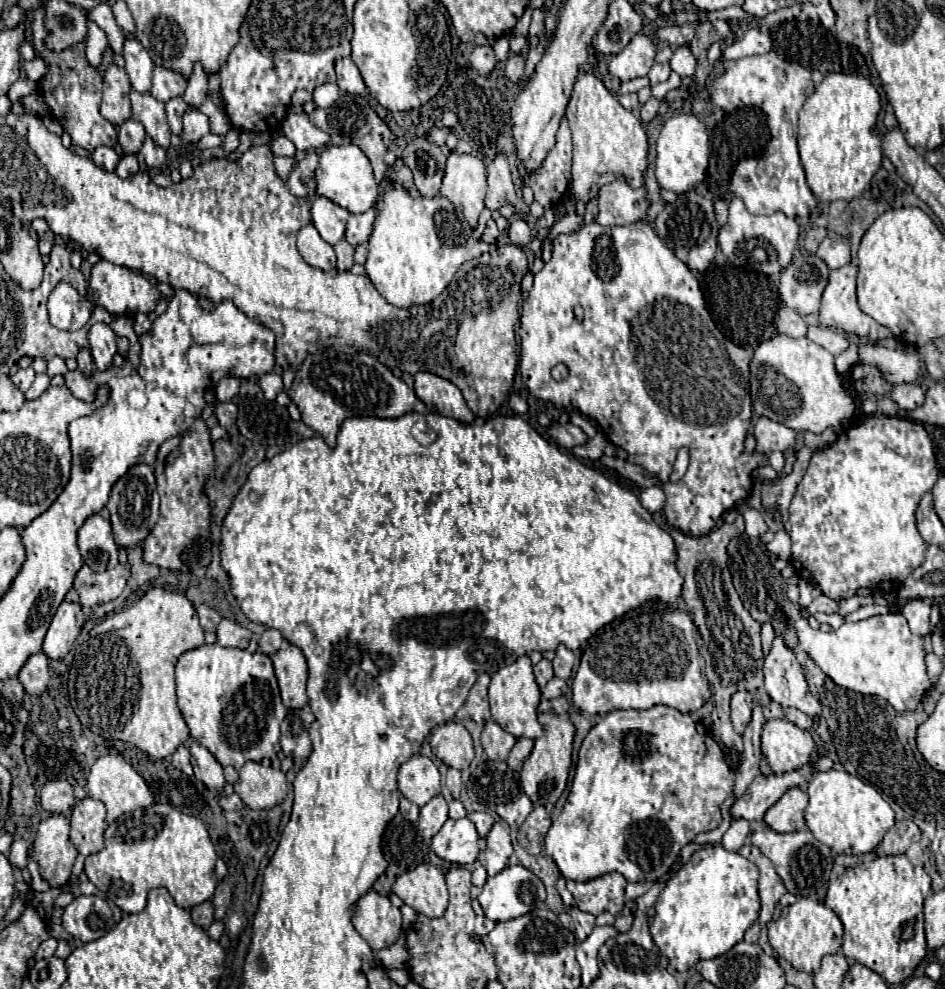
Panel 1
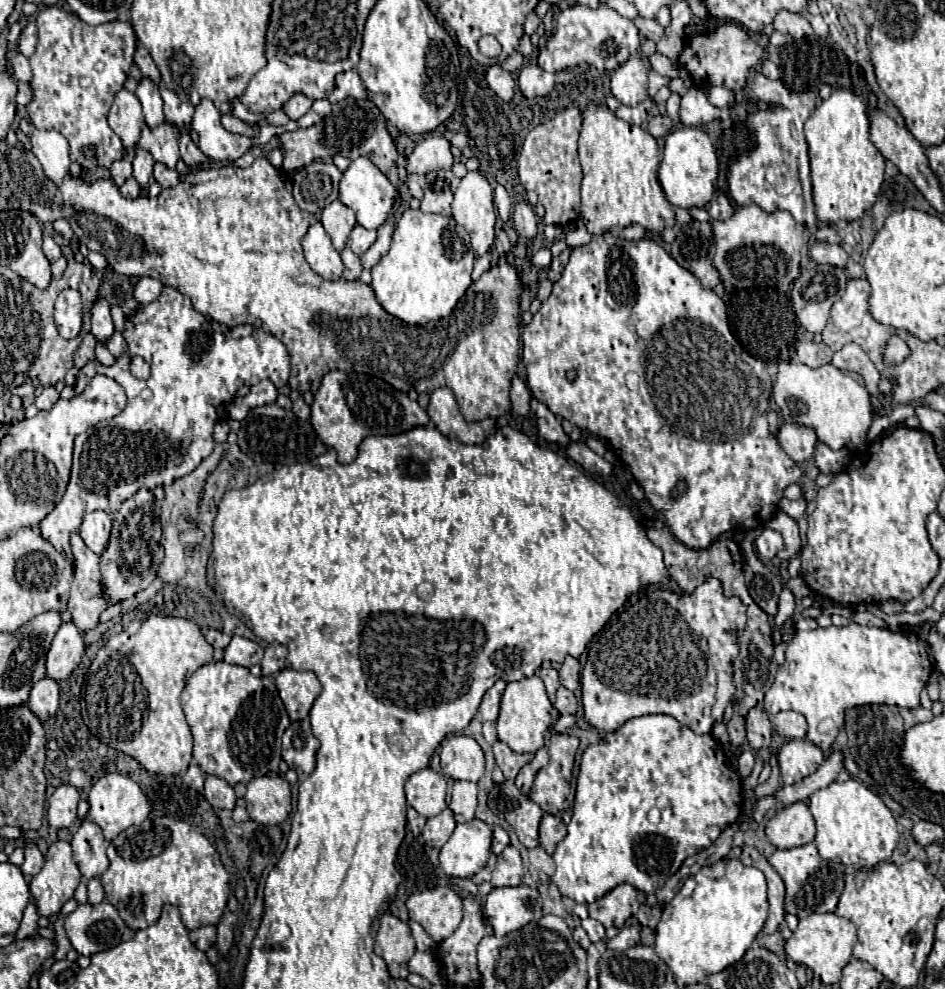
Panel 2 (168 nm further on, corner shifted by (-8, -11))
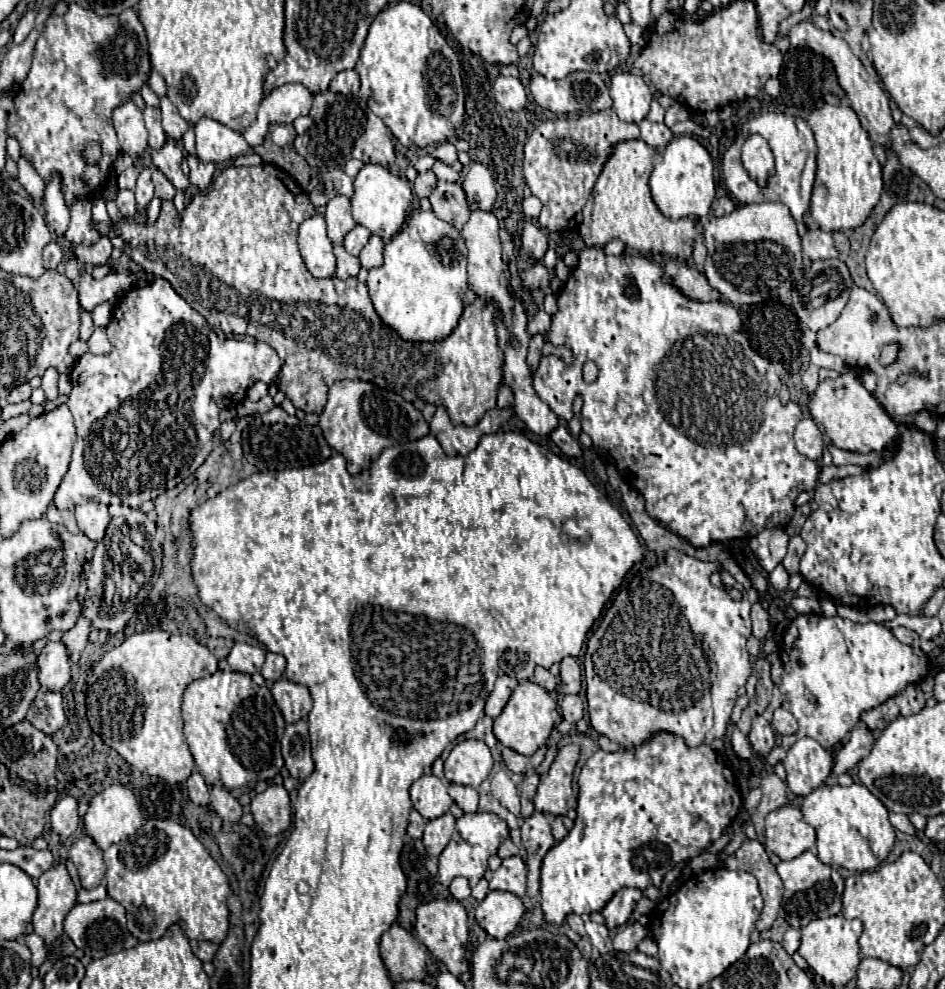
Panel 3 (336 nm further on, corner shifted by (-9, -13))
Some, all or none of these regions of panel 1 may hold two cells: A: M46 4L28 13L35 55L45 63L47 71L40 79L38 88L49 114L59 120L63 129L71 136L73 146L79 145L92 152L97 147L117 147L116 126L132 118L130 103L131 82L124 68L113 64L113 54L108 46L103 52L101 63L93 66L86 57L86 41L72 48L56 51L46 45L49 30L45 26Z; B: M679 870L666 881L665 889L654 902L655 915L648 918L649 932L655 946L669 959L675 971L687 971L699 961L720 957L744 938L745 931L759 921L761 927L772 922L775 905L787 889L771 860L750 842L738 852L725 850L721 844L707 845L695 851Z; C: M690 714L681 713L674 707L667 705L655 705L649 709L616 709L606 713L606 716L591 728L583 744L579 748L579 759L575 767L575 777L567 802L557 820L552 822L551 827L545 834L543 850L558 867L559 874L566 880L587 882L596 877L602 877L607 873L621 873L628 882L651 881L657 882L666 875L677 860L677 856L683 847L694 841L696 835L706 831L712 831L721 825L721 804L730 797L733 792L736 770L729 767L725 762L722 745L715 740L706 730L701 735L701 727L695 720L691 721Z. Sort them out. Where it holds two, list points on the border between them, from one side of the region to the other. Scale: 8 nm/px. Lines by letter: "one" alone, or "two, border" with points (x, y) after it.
A: two, border (112, 64), (104, 71), (99, 112), (103, 117), (116, 125)
B: two, border (737, 852), (748, 858), (758, 869), (757, 891), (760, 903), (758, 920)
C: one

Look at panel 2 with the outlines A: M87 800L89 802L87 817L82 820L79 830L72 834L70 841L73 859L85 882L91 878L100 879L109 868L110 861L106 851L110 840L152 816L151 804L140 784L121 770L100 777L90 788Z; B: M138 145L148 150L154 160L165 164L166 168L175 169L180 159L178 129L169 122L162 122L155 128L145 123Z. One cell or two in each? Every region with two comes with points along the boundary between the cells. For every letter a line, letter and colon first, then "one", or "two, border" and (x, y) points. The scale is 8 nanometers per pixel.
A: two, border (87, 817), (100, 828), (102, 835), (108, 842)
B: one

